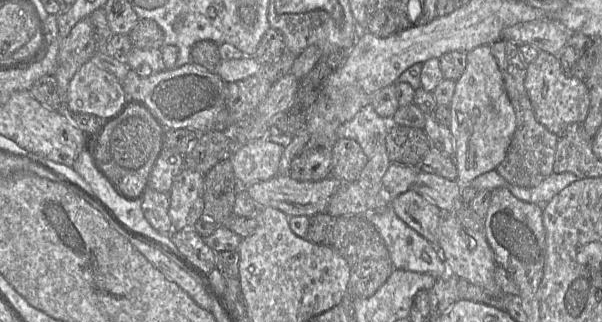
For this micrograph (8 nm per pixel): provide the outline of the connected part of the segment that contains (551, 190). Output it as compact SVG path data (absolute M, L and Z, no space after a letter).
M553 172L535 187L524 188L508 182L507 188L512 190L512 194L519 200L544 206L557 194L559 194L564 188L577 180L579 180L579 177L577 177L573 173Z

